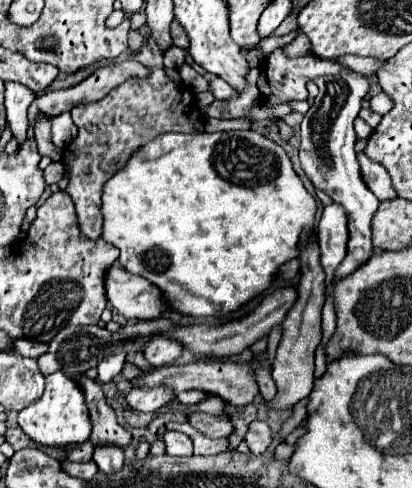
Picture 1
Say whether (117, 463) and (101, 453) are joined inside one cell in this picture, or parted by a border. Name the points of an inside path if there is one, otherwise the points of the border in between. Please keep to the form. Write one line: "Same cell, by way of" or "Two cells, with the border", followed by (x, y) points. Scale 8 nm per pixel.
Same cell, by way of (115, 454)

